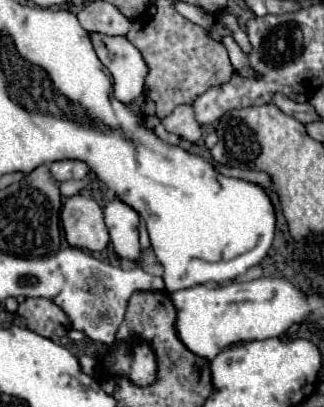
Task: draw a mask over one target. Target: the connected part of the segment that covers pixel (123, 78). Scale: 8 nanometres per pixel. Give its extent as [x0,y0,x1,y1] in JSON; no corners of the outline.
[91,33,147,103]

